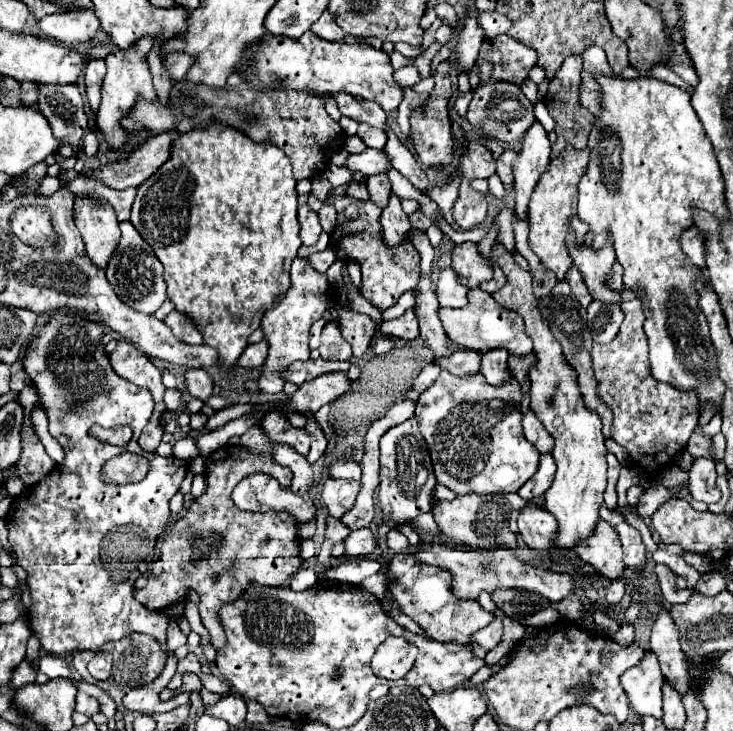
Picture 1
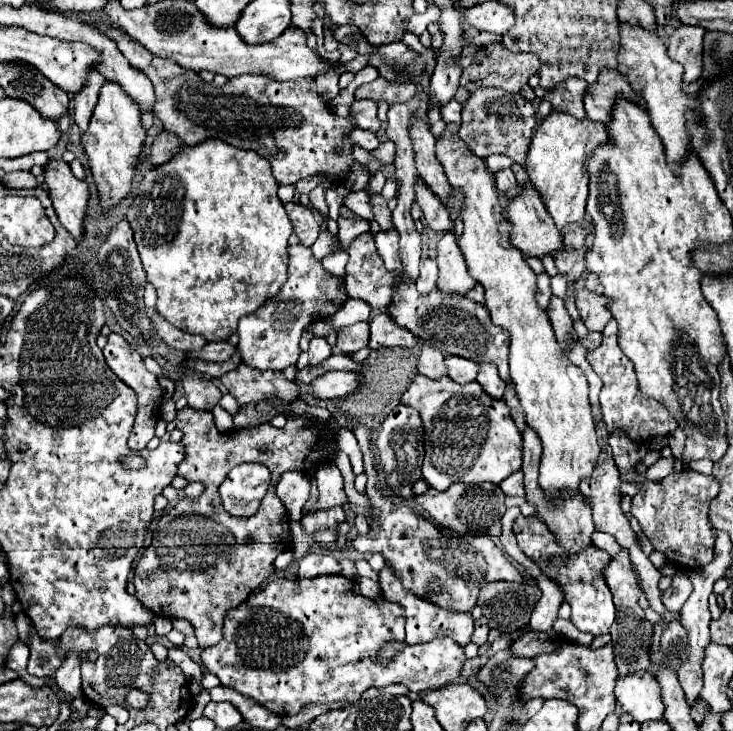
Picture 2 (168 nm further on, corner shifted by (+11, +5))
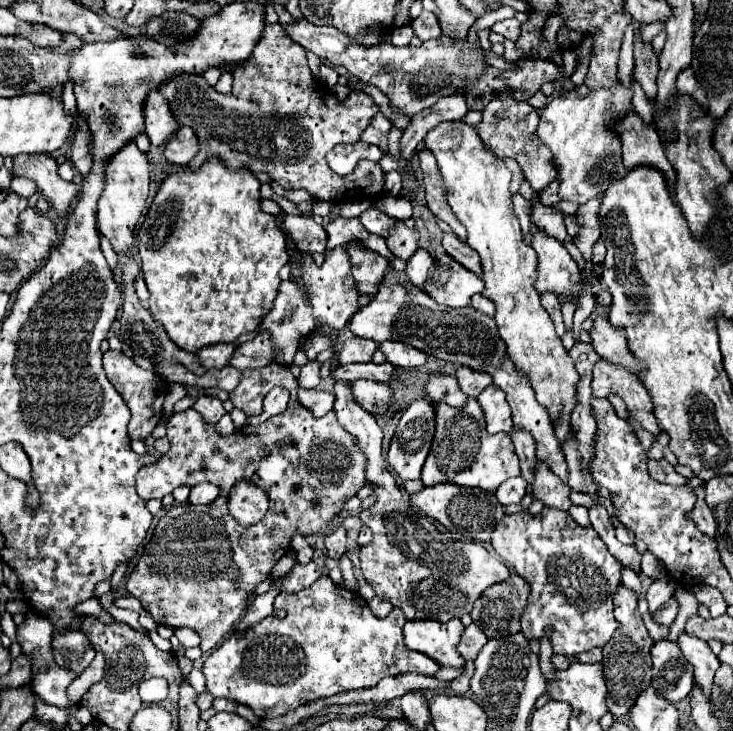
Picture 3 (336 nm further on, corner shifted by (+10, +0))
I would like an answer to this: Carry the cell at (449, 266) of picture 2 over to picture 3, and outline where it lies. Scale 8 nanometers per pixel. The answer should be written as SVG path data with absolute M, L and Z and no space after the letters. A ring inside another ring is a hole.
M444 254L430 270L424 292L428 292L430 298L448 308L470 306L470 298L476 292L482 292L482 280Z

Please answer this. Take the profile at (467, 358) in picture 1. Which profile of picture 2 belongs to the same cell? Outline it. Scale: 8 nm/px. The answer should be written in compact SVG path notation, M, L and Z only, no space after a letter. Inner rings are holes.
M447 357L445 365L449 369L449 377L461 385L471 383L477 379L479 373L479 365L477 363L469 363L469 359L457 359L457 357Z

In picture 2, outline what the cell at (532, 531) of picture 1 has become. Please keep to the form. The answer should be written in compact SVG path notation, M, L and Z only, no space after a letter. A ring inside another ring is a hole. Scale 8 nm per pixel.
M519 515L515 519L513 533L517 537L521 551L539 565L541 573L547 575L551 581L561 585L561 589L565 593L563 601L567 601L571 605L571 623L579 631L591 633L595 637L607 633L615 621L615 605L613 605L611 591L609 591L605 577L603 577L603 571L611 561L609 553L599 549L599 547L593 547L593 545L587 547L585 551L579 551L579 553L567 553L555 541L555 535L549 531L549 527L543 521L539 521L535 515L533 517Z

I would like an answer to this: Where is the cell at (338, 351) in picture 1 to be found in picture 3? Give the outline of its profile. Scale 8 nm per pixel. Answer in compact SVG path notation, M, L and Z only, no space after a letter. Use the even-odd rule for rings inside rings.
M310 360L306 366L302 366L302 374L298 376L298 384L302 388L316 388L320 382L320 362Z

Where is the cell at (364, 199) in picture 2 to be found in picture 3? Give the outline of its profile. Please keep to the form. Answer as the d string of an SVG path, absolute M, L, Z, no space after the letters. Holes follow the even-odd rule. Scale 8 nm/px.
M370 206L368 210L364 210L358 218L360 218L362 226L364 226L368 232L378 234L378 236L382 236L382 238L388 236L388 228L394 224L394 220L392 220L390 216L386 216L384 212L380 212L380 210L374 208L374 206Z

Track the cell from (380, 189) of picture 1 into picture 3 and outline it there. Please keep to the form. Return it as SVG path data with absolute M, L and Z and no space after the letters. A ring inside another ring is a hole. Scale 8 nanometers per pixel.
M404 222L394 224L394 228L390 228L390 236L386 238L390 252L402 260L408 260L418 250L418 242L420 234L416 230L406 228Z

